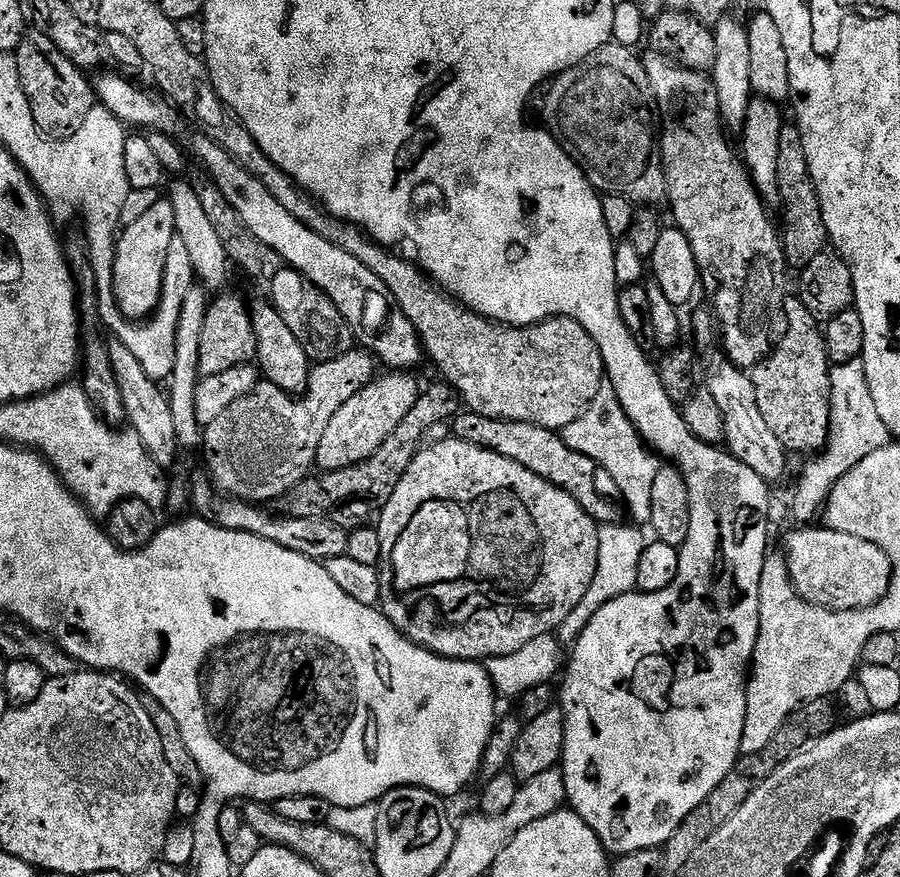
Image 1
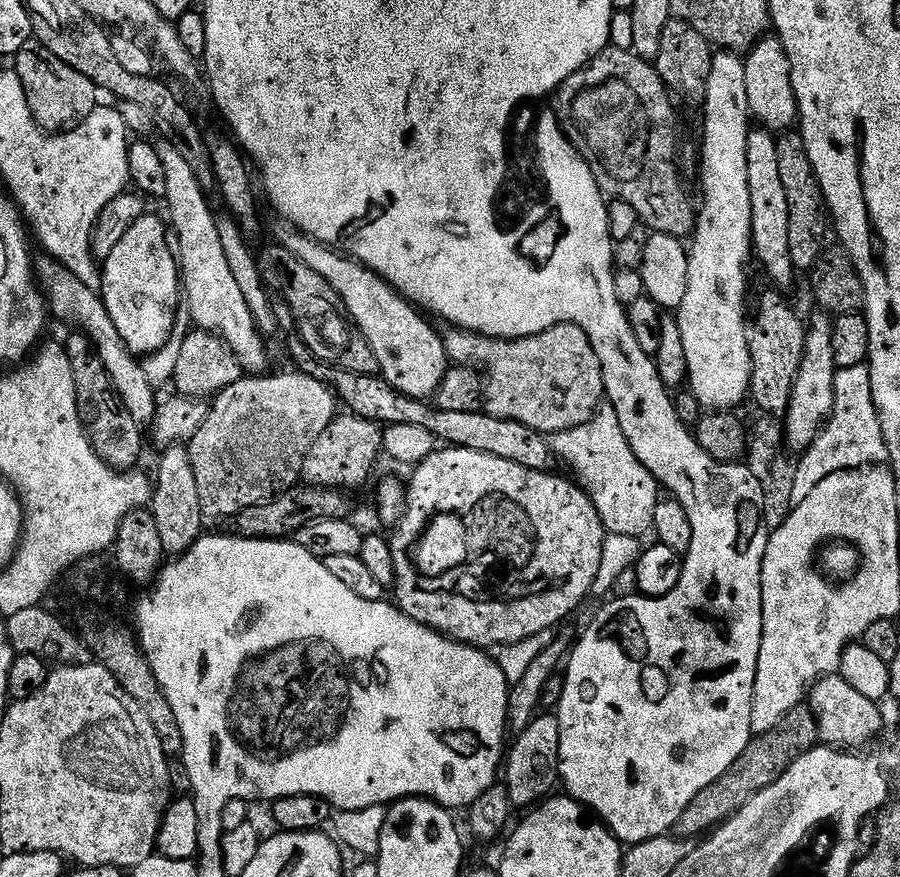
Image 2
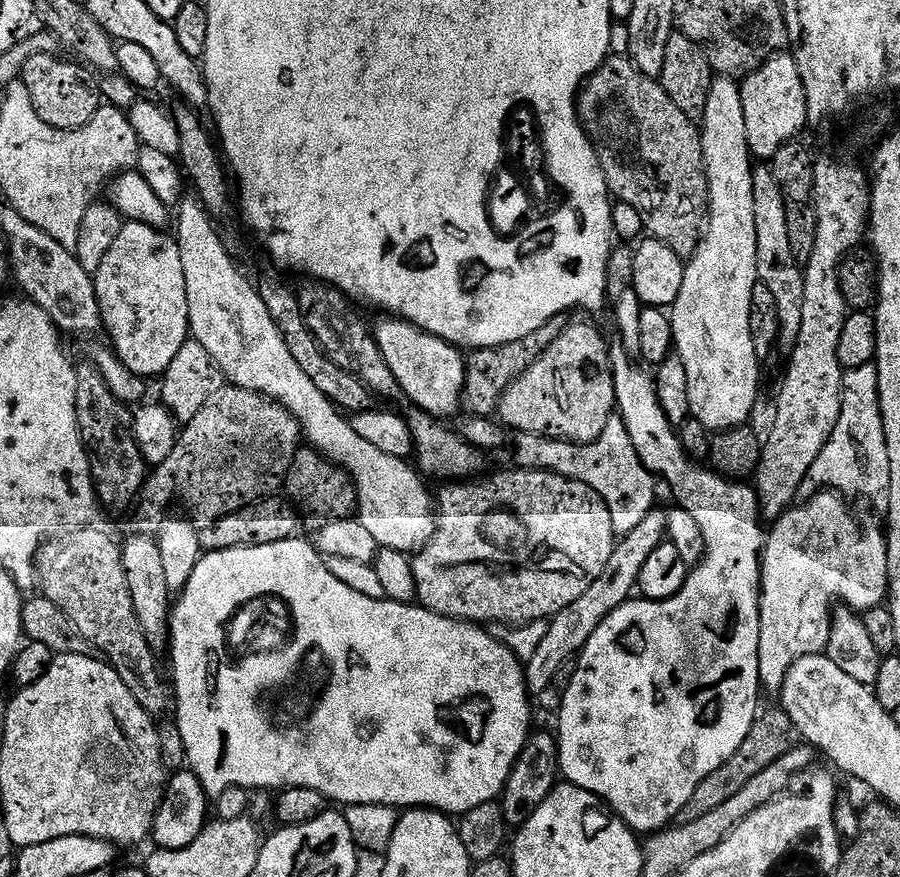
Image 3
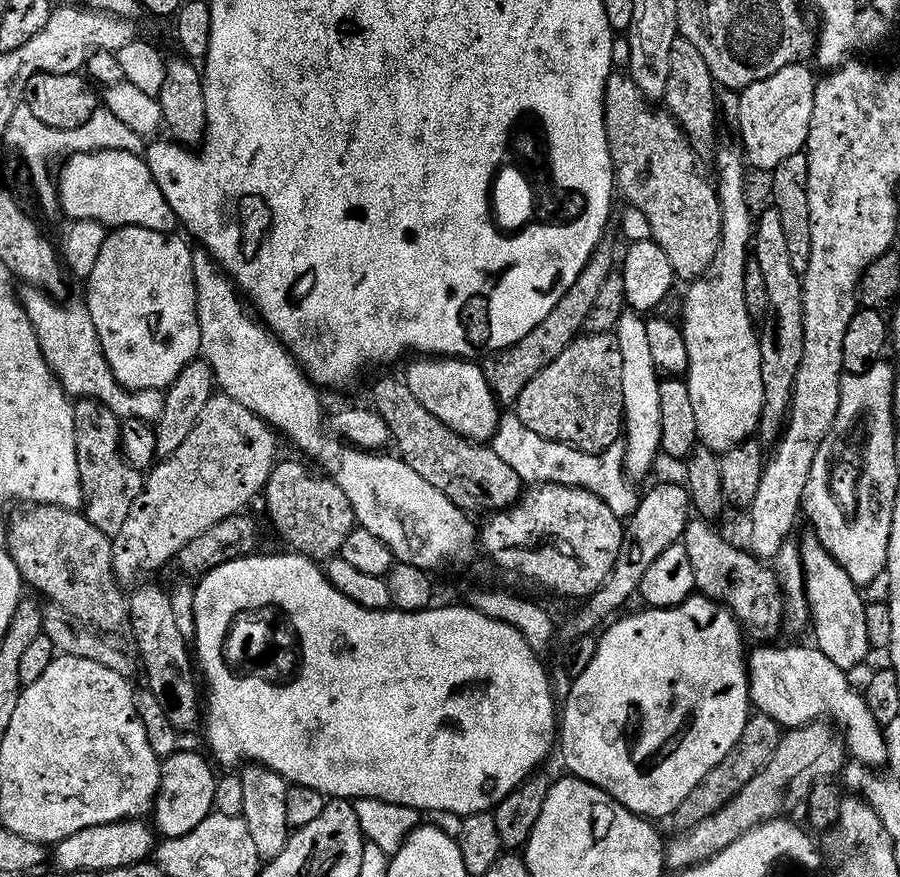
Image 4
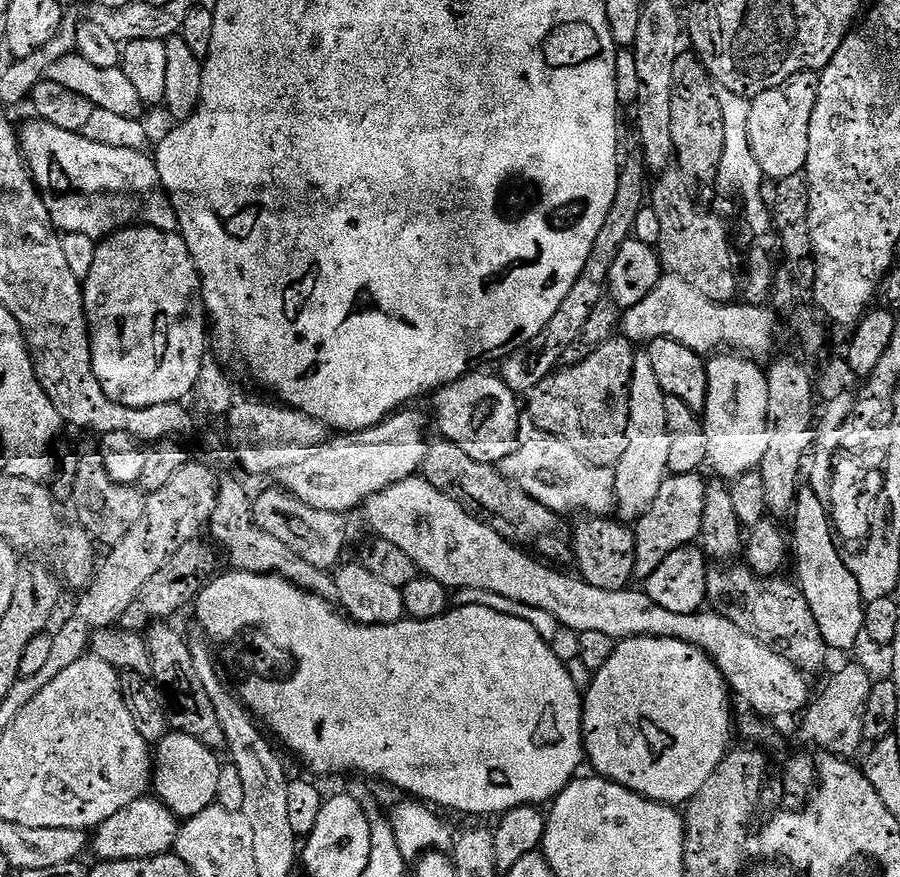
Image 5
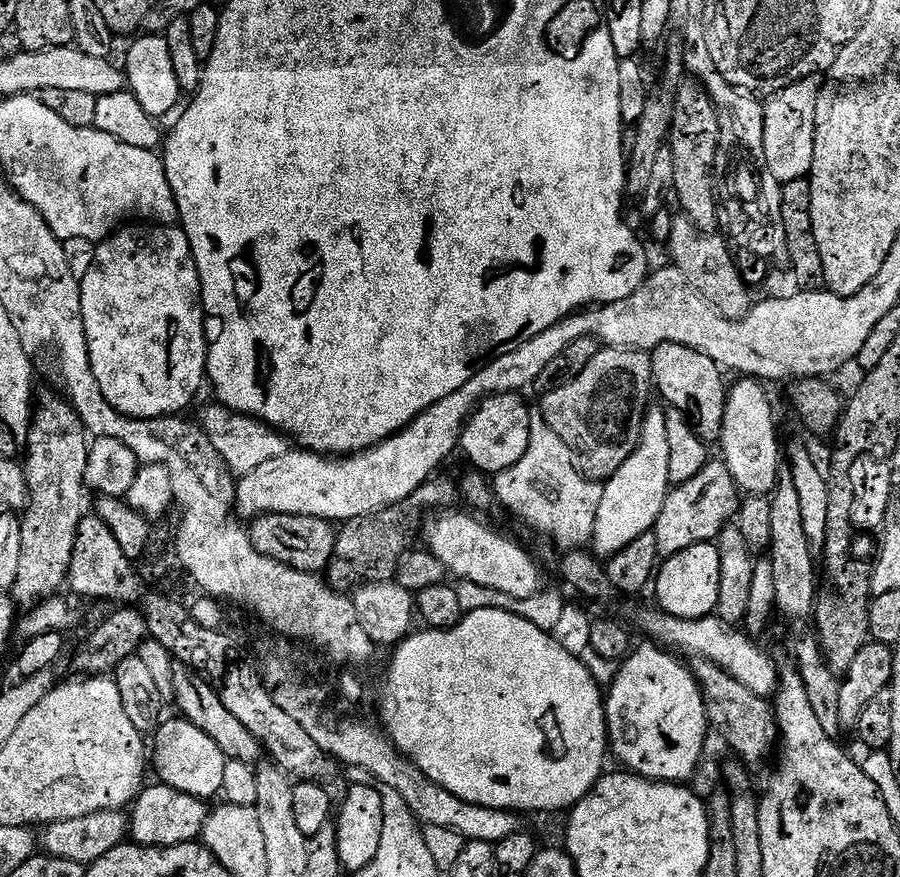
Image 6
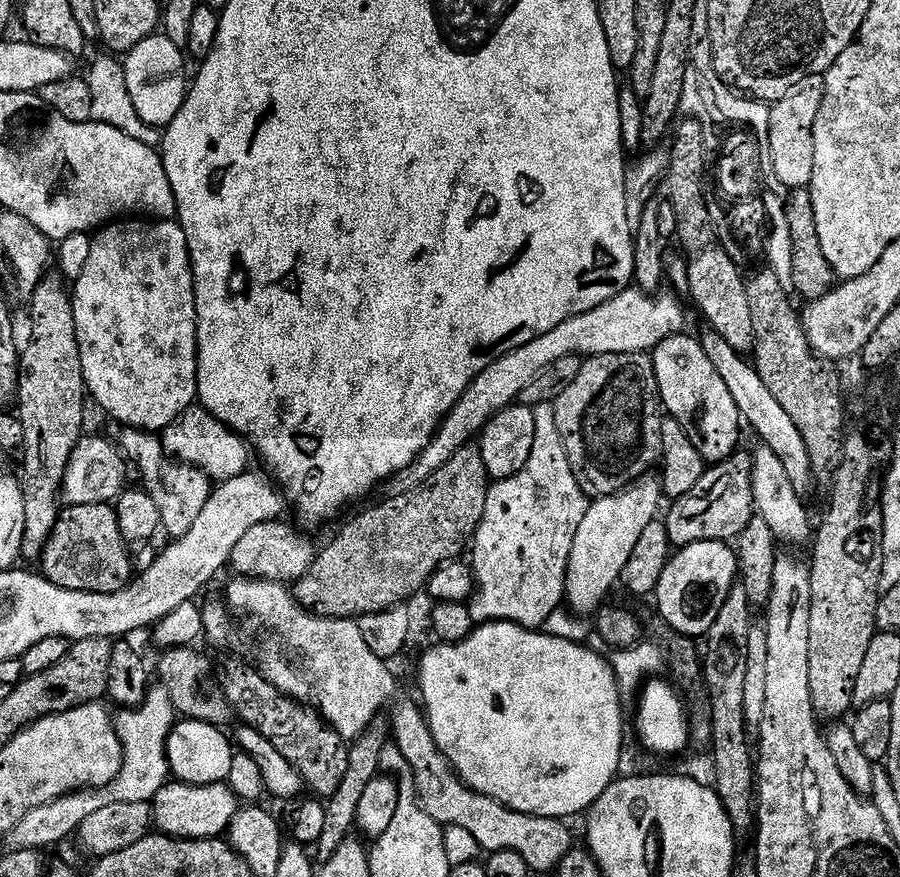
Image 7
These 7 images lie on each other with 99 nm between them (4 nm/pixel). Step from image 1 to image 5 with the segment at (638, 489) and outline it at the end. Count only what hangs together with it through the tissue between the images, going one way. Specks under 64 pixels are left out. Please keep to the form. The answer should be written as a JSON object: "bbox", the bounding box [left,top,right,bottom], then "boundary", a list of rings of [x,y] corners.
{"bbox":[498,418,616,517],"boundary":[[[527,418],[521,419],[520,439],[515,450],[501,460],[498,467],[519,488],[526,490],[526,494],[530,494],[530,498],[542,502],[542,506],[561,514],[584,512],[580,514],[587,514],[589,517],[607,517],[616,504],[616,474],[611,467],[603,464],[591,464],[590,461],[584,460],[578,454],[578,450],[574,450],[574,446],[570,446],[570,442],[542,430]]]}

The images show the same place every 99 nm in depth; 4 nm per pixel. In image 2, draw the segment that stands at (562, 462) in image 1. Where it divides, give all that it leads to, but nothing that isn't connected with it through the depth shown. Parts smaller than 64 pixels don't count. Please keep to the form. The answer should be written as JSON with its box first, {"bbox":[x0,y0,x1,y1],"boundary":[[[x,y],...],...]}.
{"bbox":[288,334,554,472],"boundary":[[[295,334],[289,335],[288,352],[292,355],[292,360],[299,371],[306,373],[307,376],[313,376],[325,382],[332,382],[335,376],[340,376],[334,383],[334,391],[338,397],[339,403],[344,404],[349,413],[354,416],[361,416],[363,420],[374,420],[381,426],[389,424],[409,424],[410,426],[426,426],[426,430],[430,430],[430,434],[434,434],[437,441],[441,445],[451,446],[454,448],[465,448],[466,450],[478,450],[478,454],[494,454],[494,458],[506,458],[506,462],[518,462],[518,466],[526,466],[530,470],[538,470],[539,472],[547,472],[554,464],[554,457],[550,446],[548,445],[548,436],[543,432],[535,432],[530,430],[530,426],[522,426],[522,422],[510,422],[506,418],[494,418],[487,410],[479,412],[461,412],[459,410],[442,410],[433,406],[431,403],[415,400],[406,394],[402,394],[398,390],[394,390],[394,386],[390,386],[390,382],[386,382],[383,376],[373,374],[370,376],[356,376],[353,372],[341,371],[338,375],[337,369],[330,368],[322,363],[310,349],[306,346],[306,342],[302,342],[302,338]]]}

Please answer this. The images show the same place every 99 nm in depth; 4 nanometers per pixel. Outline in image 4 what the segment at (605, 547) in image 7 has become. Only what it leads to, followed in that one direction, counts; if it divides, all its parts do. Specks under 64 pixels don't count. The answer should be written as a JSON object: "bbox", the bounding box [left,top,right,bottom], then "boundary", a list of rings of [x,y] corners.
{"bbox":[614,310,662,482],"boundary":[[[625,310],[614,333],[618,350],[622,350],[622,398],[626,433],[624,466],[629,477],[636,482],[640,482],[651,470],[656,456],[661,455],[662,442],[662,397],[658,394],[662,376],[654,366],[650,337],[646,334],[647,325],[648,320],[641,313]]]}

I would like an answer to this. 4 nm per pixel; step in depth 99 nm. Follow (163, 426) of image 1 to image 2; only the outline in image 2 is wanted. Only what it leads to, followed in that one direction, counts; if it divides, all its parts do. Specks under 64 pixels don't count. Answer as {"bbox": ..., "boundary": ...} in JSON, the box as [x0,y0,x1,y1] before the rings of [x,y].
{"bbox":[34,256,158,426],"boundary":[[[48,256],[42,257],[41,260],[39,257],[35,261],[34,271],[38,287],[46,297],[49,313],[55,319],[57,316],[68,324],[76,324],[72,326],[83,330],[91,338],[93,346],[98,350],[98,358],[102,358],[102,363],[110,374],[118,398],[122,398],[122,406],[130,410],[134,422],[141,426],[151,425],[156,413],[158,395],[156,396],[155,390],[152,389],[152,380],[148,377],[147,370],[140,365],[143,363],[136,353],[130,351],[126,342],[122,342],[122,334],[118,334],[118,326],[114,326],[99,291],[83,275],[75,276],[66,265],[59,264]]]}

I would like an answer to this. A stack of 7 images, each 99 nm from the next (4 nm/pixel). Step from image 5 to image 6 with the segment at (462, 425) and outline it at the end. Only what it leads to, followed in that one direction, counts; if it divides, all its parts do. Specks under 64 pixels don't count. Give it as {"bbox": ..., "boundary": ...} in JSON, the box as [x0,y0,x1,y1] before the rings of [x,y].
{"bbox":[459,392,532,474],"boundary":[[[507,392],[497,396],[488,396],[474,409],[464,424],[464,433],[460,436],[459,447],[464,448],[473,469],[485,474],[495,474],[514,466],[526,446],[530,446],[530,418],[532,412],[524,405],[523,395]]]}

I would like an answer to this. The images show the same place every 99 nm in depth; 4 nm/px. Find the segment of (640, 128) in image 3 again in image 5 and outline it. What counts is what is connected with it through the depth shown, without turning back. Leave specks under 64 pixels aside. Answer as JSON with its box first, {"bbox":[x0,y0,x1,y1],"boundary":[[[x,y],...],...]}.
{"bbox":[650,172,738,302],"boundary":[[[661,172],[655,180],[650,188],[650,206],[658,213],[662,226],[658,245],[661,265],[671,275],[686,278],[686,282],[690,282],[694,290],[702,290],[706,298],[717,302],[731,301],[738,292],[738,264],[732,261],[727,226],[714,213],[700,208],[699,202],[692,197],[693,189],[683,172]]]}

